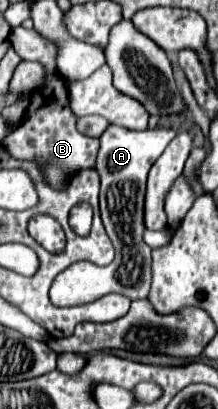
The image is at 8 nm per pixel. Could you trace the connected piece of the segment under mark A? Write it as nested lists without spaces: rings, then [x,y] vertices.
[[[110,125],[100,137],[100,153],[96,171],[100,175],[100,215],[104,229],[118,251],[118,267],[98,267],[94,281],[84,283],[84,267],[68,267],[62,271],[50,289],[50,301],[56,305],[92,303],[108,293],[120,293],[128,299],[146,299],[152,283],[150,247],[142,241],[144,233],[144,193],[146,177],[152,163],[162,155],[166,145],[176,137],[172,129],[130,131]]]

